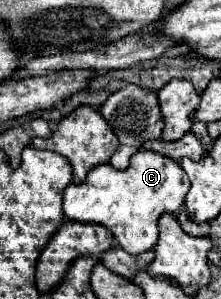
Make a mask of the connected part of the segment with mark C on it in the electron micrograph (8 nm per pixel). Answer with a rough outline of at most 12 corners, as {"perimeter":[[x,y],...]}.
{"perimeter":[[140,149],[64,191],[70,221],[100,223],[124,251],[158,241],[188,175]]}

